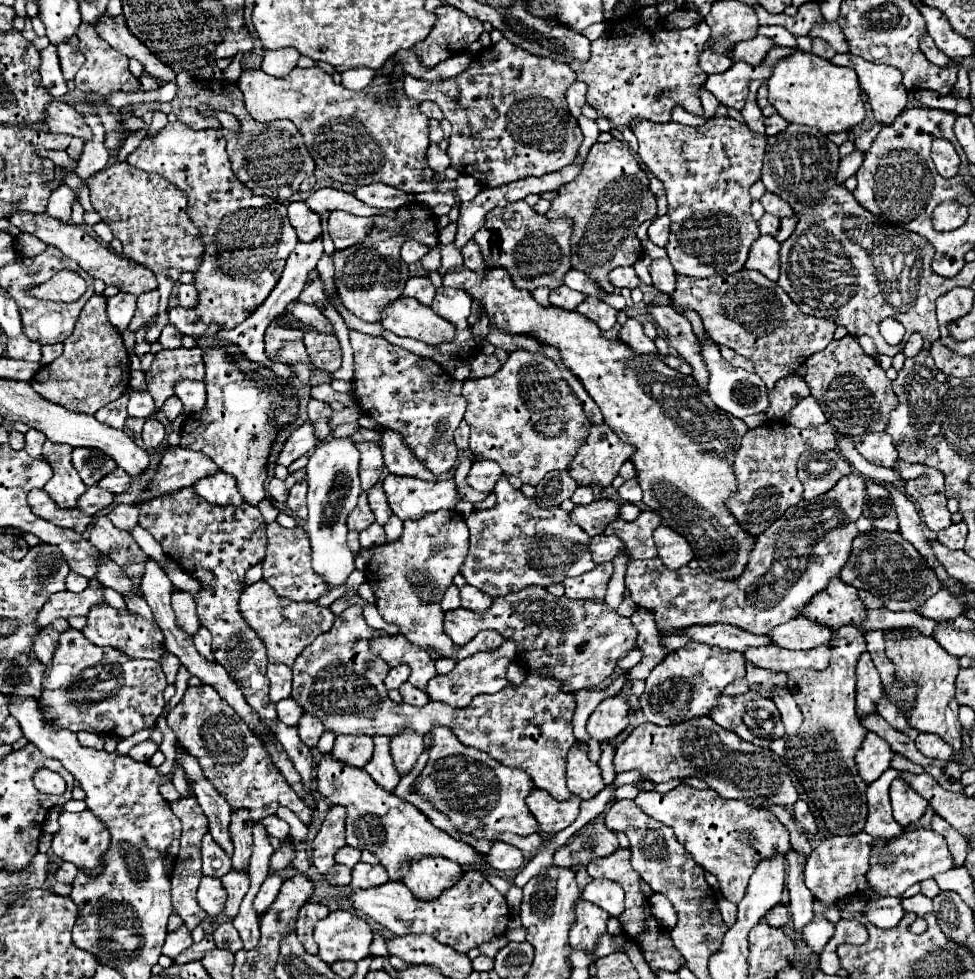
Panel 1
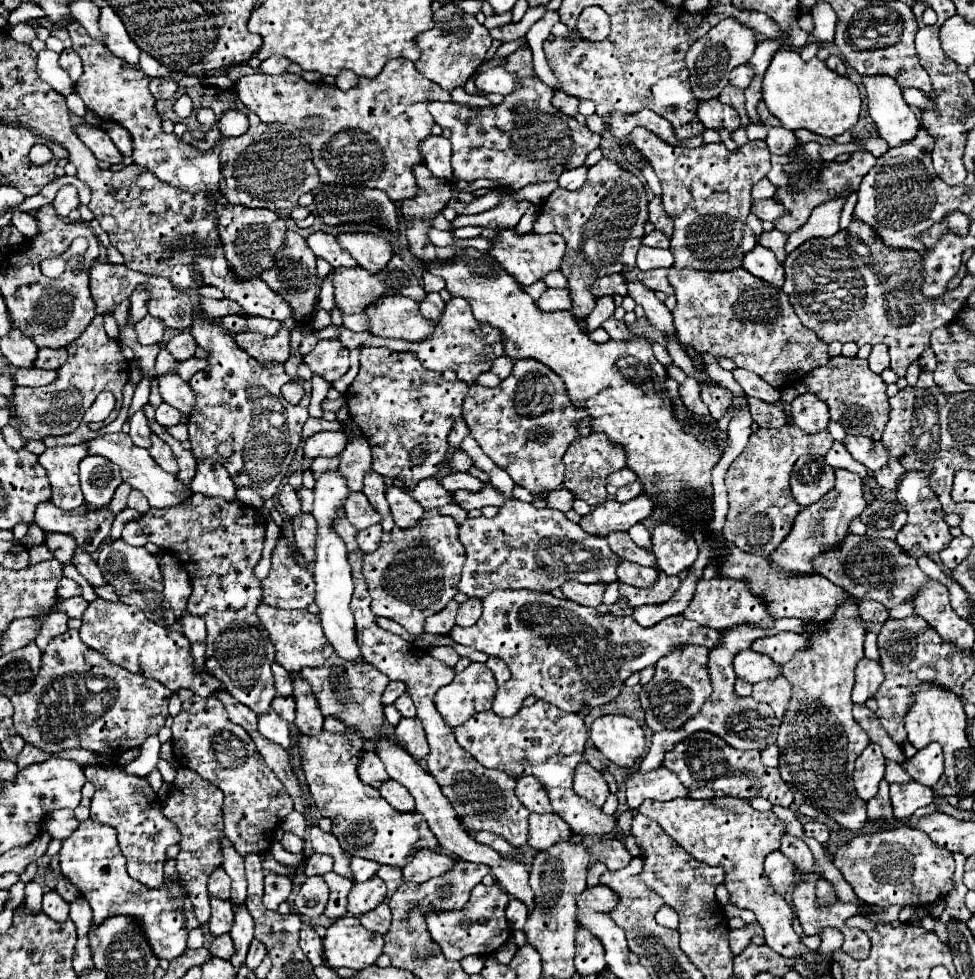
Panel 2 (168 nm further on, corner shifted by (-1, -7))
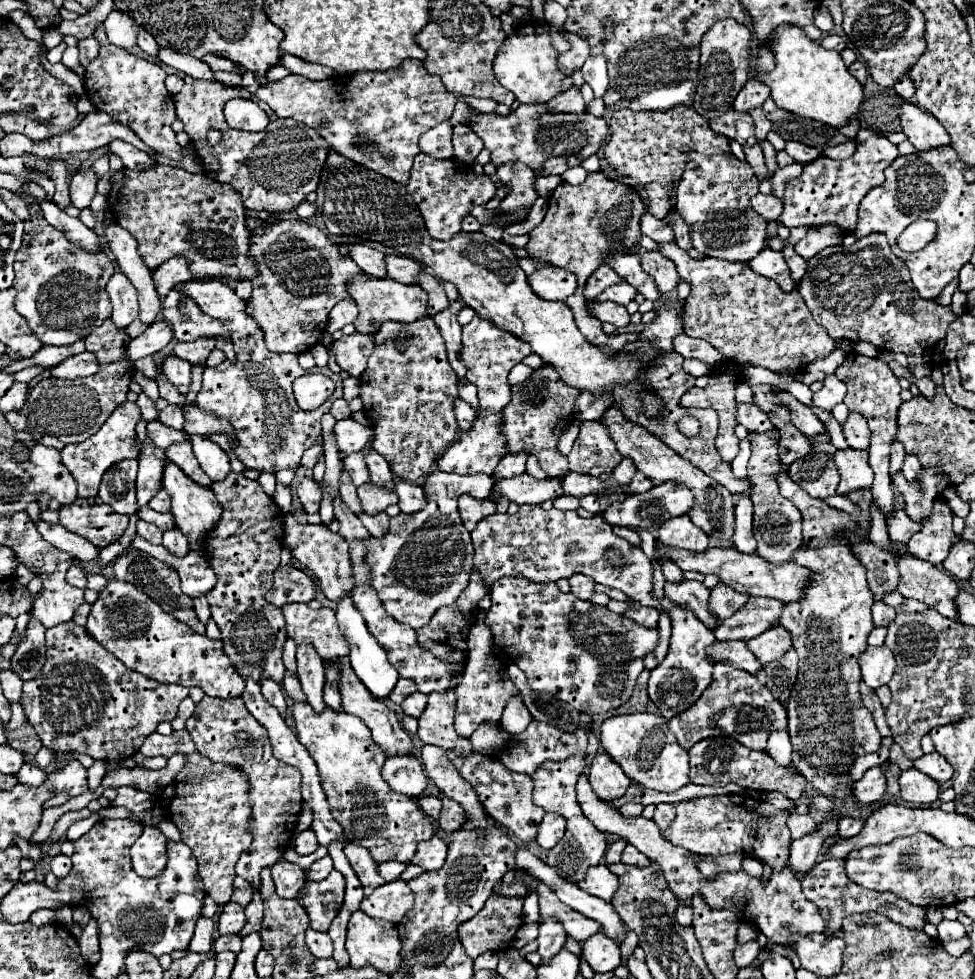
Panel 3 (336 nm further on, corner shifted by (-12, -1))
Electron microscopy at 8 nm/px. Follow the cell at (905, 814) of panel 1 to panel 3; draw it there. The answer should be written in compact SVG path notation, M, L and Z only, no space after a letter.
M907 769L899 777L901 785L901 799L913 805L931 805L939 799L939 783L931 781L925 773L919 773L915 769Z

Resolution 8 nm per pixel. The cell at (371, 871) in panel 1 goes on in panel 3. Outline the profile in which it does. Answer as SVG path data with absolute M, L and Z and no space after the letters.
M387 881L379 885L369 897L363 897L361 911L385 919L389 923L399 923L403 915L413 907L413 893L405 881Z

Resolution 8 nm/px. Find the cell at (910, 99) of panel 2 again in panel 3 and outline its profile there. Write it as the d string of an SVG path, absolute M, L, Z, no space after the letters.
M901 77L897 83L895 83L895 87L893 87L903 99L911 99L913 95L915 95L915 85L913 85L913 81L909 79L909 77Z

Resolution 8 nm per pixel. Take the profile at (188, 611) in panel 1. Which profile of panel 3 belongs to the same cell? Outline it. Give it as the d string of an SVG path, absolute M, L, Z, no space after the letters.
M165 531L163 533L163 547L175 557L185 557L185 553L189 553L187 537L183 537L183 533L179 533L179 531Z

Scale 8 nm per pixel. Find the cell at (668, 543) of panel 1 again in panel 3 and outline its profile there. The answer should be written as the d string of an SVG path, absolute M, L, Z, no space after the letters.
M687 515L673 517L671 521L665 521L659 529L657 539L671 549L705 551L709 545L707 533L703 533L699 527L695 527Z

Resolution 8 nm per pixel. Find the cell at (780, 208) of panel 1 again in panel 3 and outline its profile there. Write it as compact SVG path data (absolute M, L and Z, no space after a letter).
M757 193L755 197L751 197L751 207L765 219L765 221L775 221L779 219L779 215L783 213L783 203L781 199L773 197L773 195L763 195Z

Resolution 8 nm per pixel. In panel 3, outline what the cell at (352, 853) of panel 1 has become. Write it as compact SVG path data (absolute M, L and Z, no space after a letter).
M385 861L385 863L379 863L377 869L379 869L379 875L381 875L385 881L393 881L393 879L399 879L399 875L401 875L403 869L405 869L405 863Z

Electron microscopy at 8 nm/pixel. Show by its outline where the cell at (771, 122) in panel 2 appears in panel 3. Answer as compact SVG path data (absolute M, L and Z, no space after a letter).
M771 97L763 103L765 115L773 121L773 131L777 131L785 141L801 141L815 149L827 149L831 145L841 145L847 141L845 135L841 135L837 129L829 125L821 125L811 119L797 117L789 111L779 109Z

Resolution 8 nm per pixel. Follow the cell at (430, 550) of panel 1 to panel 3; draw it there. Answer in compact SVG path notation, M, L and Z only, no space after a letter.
M433 471L423 489L427 497L427 507L413 513L413 515L397 515L391 517L391 527L383 539L369 539L367 541L367 563L371 567L371 587L379 593L379 599L385 605L385 611L397 619L399 623L411 625L413 629L425 627L433 613L457 601L457 597L467 587L471 569L473 569L473 543L467 529L463 529L459 511L457 511L457 497L469 493L473 497L487 497L493 485L493 477L483 473L475 475L451 475L443 471Z

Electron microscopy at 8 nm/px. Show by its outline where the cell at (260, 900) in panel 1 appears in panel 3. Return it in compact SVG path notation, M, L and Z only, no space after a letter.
M279 859L271 867L271 875L273 875L277 895L283 899L295 899L299 889L305 885L305 871L295 863L289 863L283 859Z

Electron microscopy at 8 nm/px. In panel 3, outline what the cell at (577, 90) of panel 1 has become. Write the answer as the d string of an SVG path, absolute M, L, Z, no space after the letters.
M575 87L559 93L559 97L553 97L547 105L551 111L565 111L565 113L583 113L585 111L581 93Z

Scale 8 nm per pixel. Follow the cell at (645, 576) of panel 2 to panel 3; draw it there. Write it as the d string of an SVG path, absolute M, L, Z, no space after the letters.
M665 581L665 595L669 601L673 601L679 607L685 607L695 613L697 619L701 619L707 627L717 627L719 623L713 619L713 615L707 609L709 601L709 589L699 583L699 581L679 581L679 583L669 583Z

